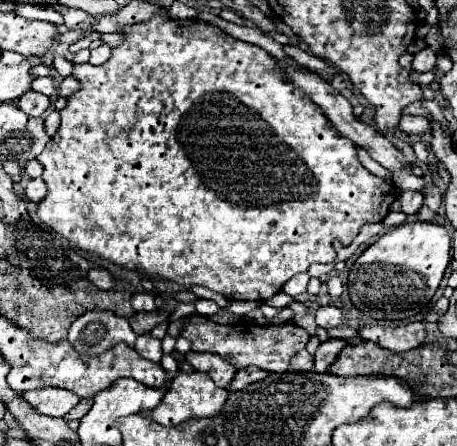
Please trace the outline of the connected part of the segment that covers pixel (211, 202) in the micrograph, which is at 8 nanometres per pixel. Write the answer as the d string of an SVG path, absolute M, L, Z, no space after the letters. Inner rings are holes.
M154 16L152 20L133 24L132 26L126 26L126 28L120 28L124 34L126 34L126 40L122 46L114 48L112 50L112 56L110 60L106 60L104 64L100 66L92 66L92 64L76 64L74 66L74 72L72 76L76 76L80 80L80 92L74 92L68 96L68 104L66 108L60 110L60 116L62 116L62 122L60 122L60 128L56 132L56 136L50 140L48 148L38 155L38 162L44 166L44 182L48 184L48 194L42 202L38 202L38 218L54 232L58 232L60 236L64 236L72 246L76 246L78 250L84 250L84 252L92 252L92 254L98 254L100 258L104 260L110 260L122 268L128 268L128 270L134 270L134 272L142 272L142 274L154 274L154 276L162 276L166 280L174 280L178 282L180 286L190 286L190 284L198 284L198 286L204 286L204 288L210 288L212 292L218 292L218 294L224 294L228 300L268 300L272 298L274 294L280 292L282 284L288 282L294 274L300 274L300 272L306 272L310 264L314 262L322 262L322 264L330 264L336 260L336 248L334 248L334 242L340 242L342 246L348 246L356 234L360 232L360 228L364 224L372 224L372 222L382 222L392 206L394 200L398 200L398 188L392 184L392 182L384 182L382 178L374 176L372 172L368 172L360 162L358 162L358 156L356 156L356 146L350 144L348 138L340 136L326 120L326 116L320 112L320 108L316 108L316 104L312 104L312 100L308 100L305 92L294 88L292 84L286 82L286 76L280 72L280 68L276 68L276 62L274 58L262 50L260 46L254 46L254 44L248 44L248 42L242 42L238 38L232 38L228 36L226 32L222 32L218 26L214 24L206 24L206 22L200 22L200 20L164 20L160 16ZM148 60L150 60L150 88L138 88L142 84L142 80L146 80L146 72L148 72Z

